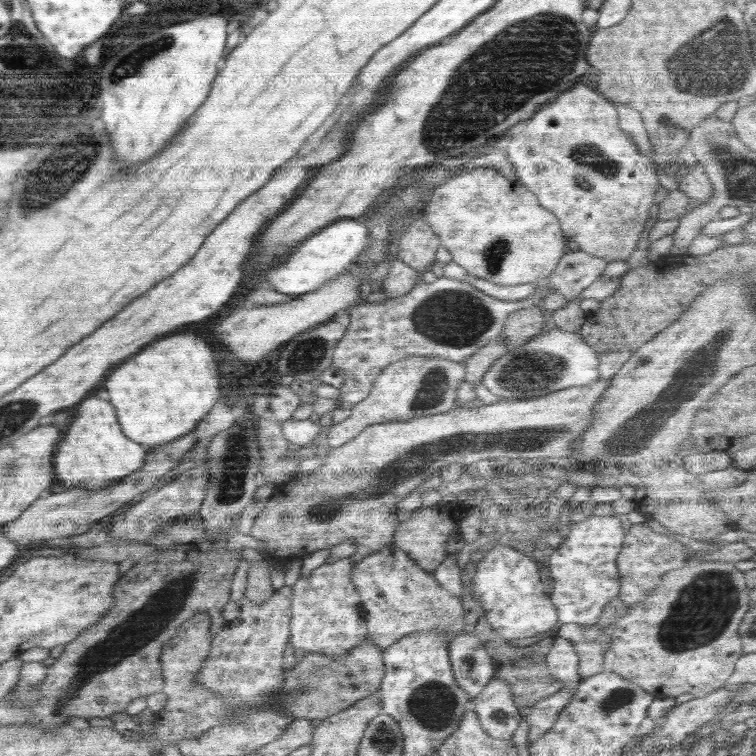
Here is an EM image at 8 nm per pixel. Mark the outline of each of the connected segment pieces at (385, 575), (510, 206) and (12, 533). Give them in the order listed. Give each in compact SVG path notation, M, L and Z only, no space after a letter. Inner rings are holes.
M392 543L359 560L351 568L349 577L351 583L356 587L356 591L360 594L365 609L366 627L368 627L367 639L378 645L380 650L385 651L391 644L400 641L400 638L414 634L414 632L438 630L444 636L447 646L458 636L464 634L465 623L462 616L465 616L465 612L462 610L463 604L460 604L460 600L456 596L452 596L448 590L440 588L441 584L431 572L423 569L406 551L400 550Z
M474 168L468 174L454 177L450 182L437 187L429 205L417 215L426 219L441 240L441 246L452 256L452 262L460 265L467 274L494 284L512 286L536 283L548 278L565 256L567 239L556 216L546 210L528 188L492 168Z
M192 429L186 435L165 444L162 447L154 447L148 450L145 463L138 471L117 480L114 484L101 488L99 491L87 491L86 489L66 489L60 493L48 492L35 500L16 520L3 526L5 535L21 546L27 546L34 542L38 546L45 545L50 538L66 538L75 534L87 532L89 527L102 520L104 516L119 511L127 503L141 498L160 485L165 477L170 475L173 469L182 462L184 454L195 447L197 429Z

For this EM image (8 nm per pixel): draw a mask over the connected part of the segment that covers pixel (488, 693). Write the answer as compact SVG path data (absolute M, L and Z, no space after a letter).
M495 676L472 699L475 702L473 713L486 735L510 740L519 727L522 711L516 706L511 686Z

